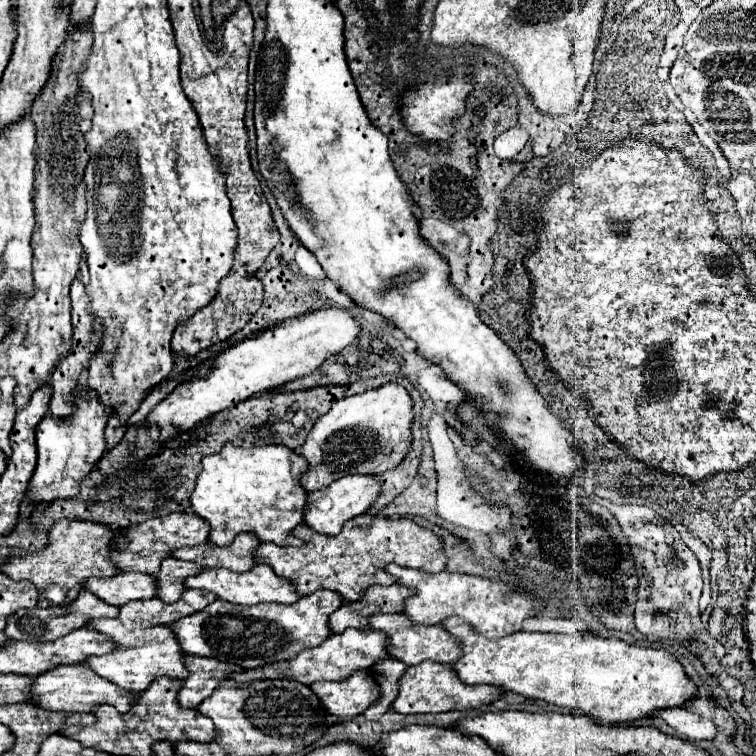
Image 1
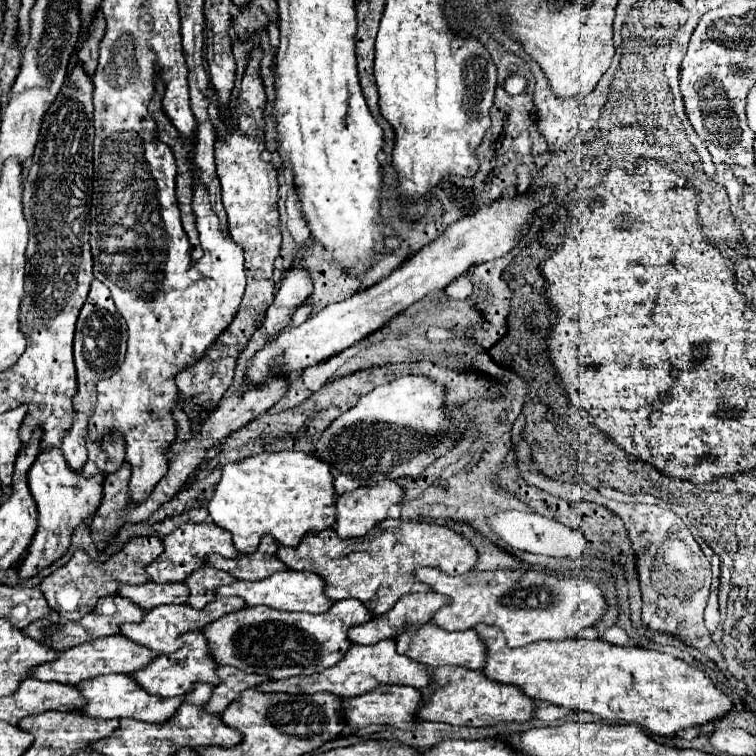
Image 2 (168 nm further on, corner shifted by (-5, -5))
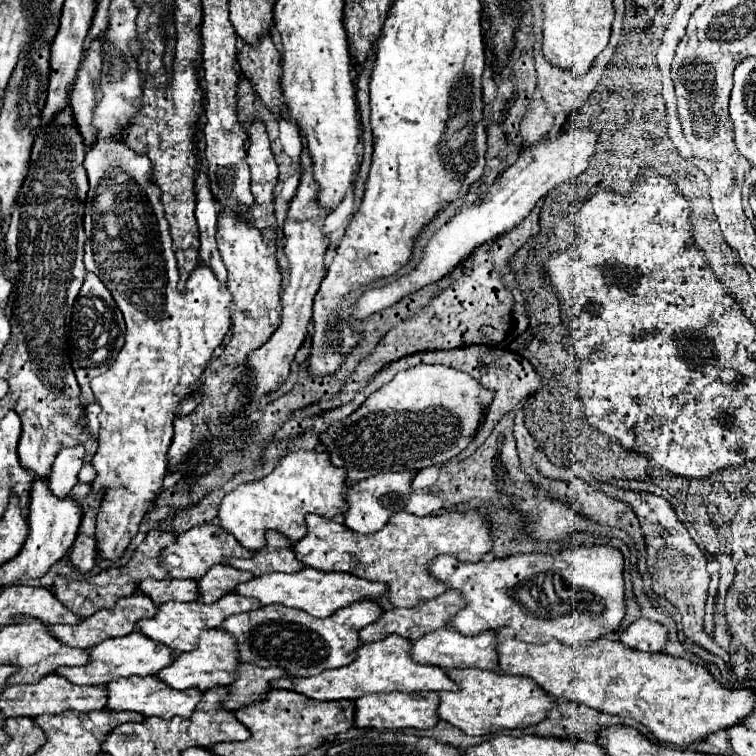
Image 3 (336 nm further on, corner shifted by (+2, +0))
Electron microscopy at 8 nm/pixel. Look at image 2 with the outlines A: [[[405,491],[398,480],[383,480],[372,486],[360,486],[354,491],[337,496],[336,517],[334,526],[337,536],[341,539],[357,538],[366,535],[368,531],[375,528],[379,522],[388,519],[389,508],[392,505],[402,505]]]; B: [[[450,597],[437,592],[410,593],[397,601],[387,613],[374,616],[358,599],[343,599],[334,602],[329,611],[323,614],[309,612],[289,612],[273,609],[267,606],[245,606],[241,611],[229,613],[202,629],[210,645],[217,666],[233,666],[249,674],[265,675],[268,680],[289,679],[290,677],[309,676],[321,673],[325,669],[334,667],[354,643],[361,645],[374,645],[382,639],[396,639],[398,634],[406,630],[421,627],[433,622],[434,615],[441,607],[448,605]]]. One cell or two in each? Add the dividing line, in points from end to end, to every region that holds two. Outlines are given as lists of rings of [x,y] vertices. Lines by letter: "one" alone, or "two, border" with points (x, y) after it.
A: one
B: two, border (374, 617), (354, 624), (347, 631), (348, 639), (352, 643)

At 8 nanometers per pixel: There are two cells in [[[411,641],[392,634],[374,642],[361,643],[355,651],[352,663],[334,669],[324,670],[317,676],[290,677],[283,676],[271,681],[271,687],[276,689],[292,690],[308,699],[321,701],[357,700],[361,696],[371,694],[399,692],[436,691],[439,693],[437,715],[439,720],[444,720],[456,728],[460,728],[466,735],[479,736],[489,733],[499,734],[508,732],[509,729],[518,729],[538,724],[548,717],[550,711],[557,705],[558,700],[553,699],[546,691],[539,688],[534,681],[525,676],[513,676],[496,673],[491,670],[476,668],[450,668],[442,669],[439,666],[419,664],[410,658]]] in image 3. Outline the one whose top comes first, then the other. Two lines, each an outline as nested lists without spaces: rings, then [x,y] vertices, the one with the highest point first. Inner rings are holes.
[[[392,634],[374,642],[361,643],[355,651],[352,663],[334,669],[324,670],[317,676],[290,677],[283,676],[271,681],[271,687],[292,690],[308,699],[321,701],[357,700],[371,694],[419,691],[456,691],[458,686],[453,682],[445,669],[439,666],[419,664],[410,658],[411,641]]]
[[[452,667],[445,671],[458,689],[439,693],[438,719],[460,728],[469,736],[499,734],[508,732],[509,729],[538,724],[548,717],[558,702],[525,676],[506,675],[476,668]]]

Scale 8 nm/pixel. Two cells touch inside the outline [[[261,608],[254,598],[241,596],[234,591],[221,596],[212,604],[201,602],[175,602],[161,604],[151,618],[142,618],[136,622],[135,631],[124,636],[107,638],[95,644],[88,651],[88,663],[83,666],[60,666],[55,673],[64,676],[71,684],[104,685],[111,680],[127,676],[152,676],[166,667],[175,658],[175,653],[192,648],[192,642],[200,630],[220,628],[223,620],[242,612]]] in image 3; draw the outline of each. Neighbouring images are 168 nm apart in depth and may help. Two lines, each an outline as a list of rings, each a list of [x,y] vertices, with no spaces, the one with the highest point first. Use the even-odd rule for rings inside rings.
[[[234,591],[221,596],[217,602],[212,604],[201,604],[201,602],[197,601],[186,603],[171,601],[158,606],[154,616],[151,618],[138,620],[135,625],[135,631],[142,632],[142,634],[148,636],[156,643],[164,644],[164,646],[167,646],[169,650],[175,653],[180,653],[192,648],[192,642],[196,640],[200,630],[220,628],[225,618],[258,608],[261,608],[258,600],[241,596],[241,594],[234,593]]]
[[[132,631],[130,634],[107,638],[95,644],[88,651],[88,663],[83,666],[60,666],[55,673],[64,676],[71,684],[104,685],[111,680],[127,676],[152,676],[159,669],[166,667],[175,658],[175,652],[164,644],[156,643],[142,632]]]

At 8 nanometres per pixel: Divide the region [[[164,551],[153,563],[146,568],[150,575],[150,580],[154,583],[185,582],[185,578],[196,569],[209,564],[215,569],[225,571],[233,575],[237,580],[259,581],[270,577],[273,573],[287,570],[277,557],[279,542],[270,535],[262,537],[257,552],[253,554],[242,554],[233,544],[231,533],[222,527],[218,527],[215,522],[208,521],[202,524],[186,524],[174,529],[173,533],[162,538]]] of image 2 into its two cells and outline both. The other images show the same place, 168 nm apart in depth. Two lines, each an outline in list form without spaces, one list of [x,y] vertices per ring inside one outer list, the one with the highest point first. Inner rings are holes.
[[[208,521],[202,524],[186,524],[174,529],[173,533],[162,538],[164,551],[153,563],[146,568],[150,580],[154,583],[185,582],[185,578],[196,569],[206,566],[210,555],[222,555],[226,559],[240,557],[242,553],[233,544],[231,533],[215,522]]]
[[[264,535],[256,553],[242,554],[234,559],[226,559],[222,555],[214,554],[208,558],[208,564],[215,569],[230,573],[237,580],[259,581],[270,577],[273,573],[287,570],[277,557],[279,548],[280,544],[274,537]]]

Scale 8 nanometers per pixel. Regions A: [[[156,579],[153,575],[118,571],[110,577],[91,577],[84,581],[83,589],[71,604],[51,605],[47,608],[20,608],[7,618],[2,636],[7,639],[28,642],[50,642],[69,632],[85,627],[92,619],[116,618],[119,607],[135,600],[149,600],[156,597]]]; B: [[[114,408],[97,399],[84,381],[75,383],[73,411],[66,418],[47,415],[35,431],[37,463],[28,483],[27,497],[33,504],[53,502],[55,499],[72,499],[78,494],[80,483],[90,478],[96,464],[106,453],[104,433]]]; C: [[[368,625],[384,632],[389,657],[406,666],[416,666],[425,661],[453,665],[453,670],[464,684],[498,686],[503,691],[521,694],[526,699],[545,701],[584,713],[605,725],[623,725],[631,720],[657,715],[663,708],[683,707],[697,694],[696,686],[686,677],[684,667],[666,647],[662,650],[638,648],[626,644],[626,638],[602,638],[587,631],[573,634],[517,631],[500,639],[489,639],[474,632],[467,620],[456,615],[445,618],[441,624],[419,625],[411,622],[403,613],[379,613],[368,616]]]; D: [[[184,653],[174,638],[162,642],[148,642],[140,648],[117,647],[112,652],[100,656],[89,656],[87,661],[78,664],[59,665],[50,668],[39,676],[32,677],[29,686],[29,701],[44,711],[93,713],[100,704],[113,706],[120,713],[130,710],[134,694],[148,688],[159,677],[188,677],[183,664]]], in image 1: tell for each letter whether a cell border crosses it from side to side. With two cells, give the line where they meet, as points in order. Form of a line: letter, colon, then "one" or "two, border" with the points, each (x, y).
A: two, border (83, 589), (91, 591), (101, 599), (118, 607)
B: one
C: two, border (440, 625), (460, 646), (461, 654), (453, 662), (453, 665)
D: two, border (82, 663), (87, 665), (97, 675), (101, 675), (133, 694)

